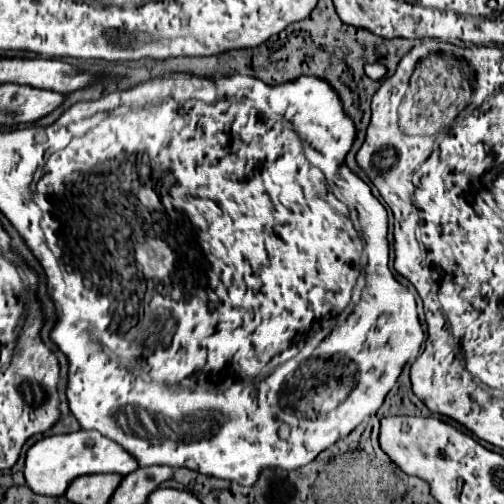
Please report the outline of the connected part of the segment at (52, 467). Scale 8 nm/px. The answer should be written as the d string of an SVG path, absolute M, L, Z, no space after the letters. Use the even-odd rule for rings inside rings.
M76 431L68 435L52 435L38 439L26 453L24 477L26 485L40 495L64 495L64 489L70 485L74 477L92 475L92 473L118 473L128 475L138 469L136 459L126 453L118 443L100 435L98 431Z

